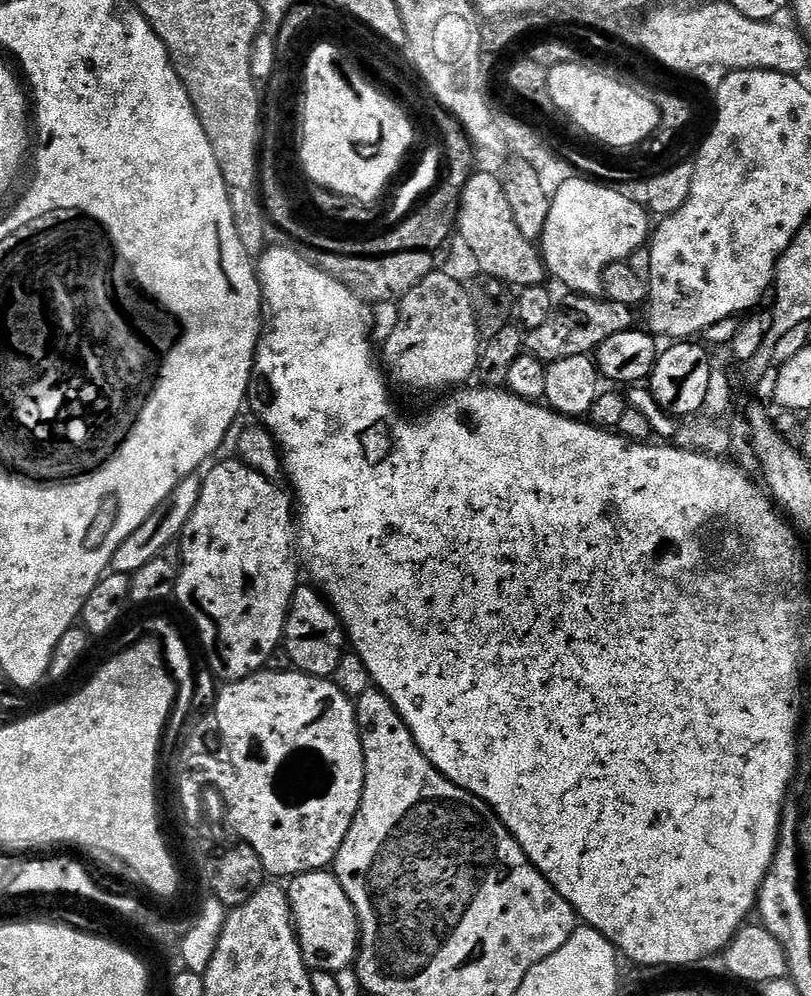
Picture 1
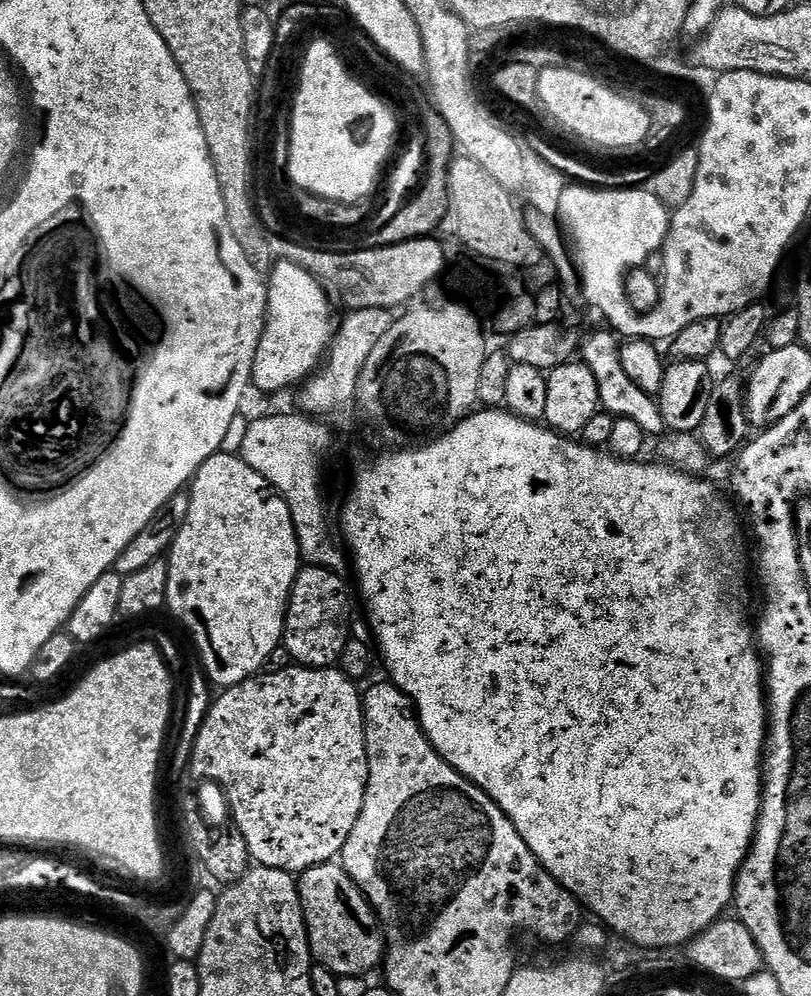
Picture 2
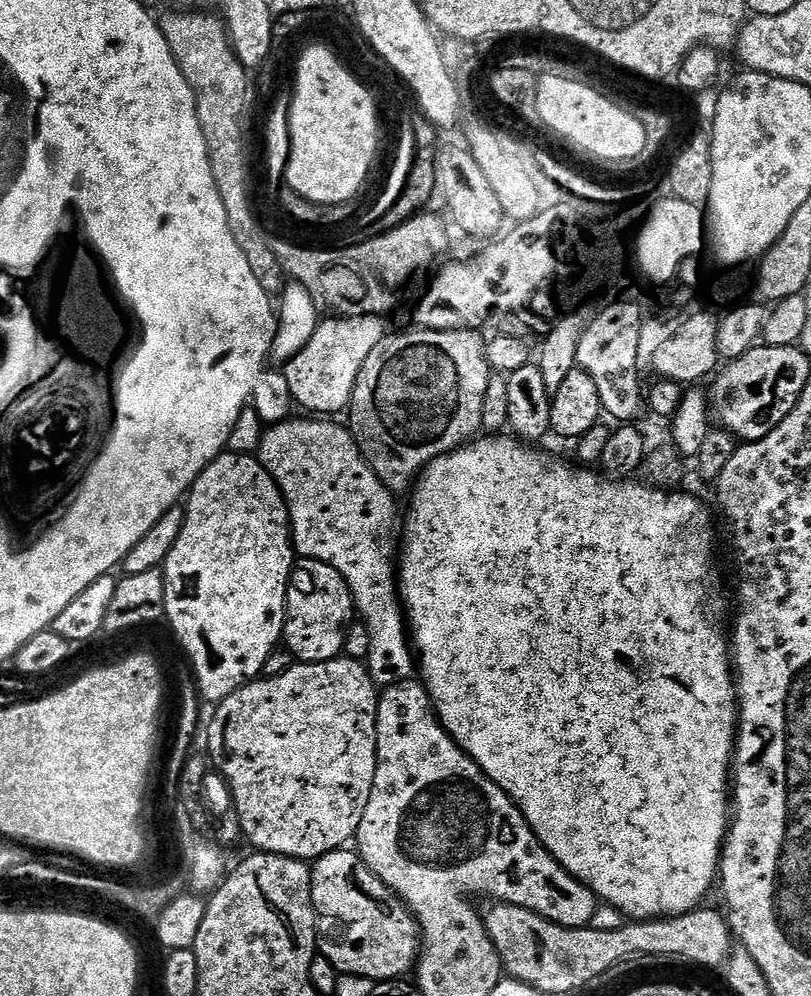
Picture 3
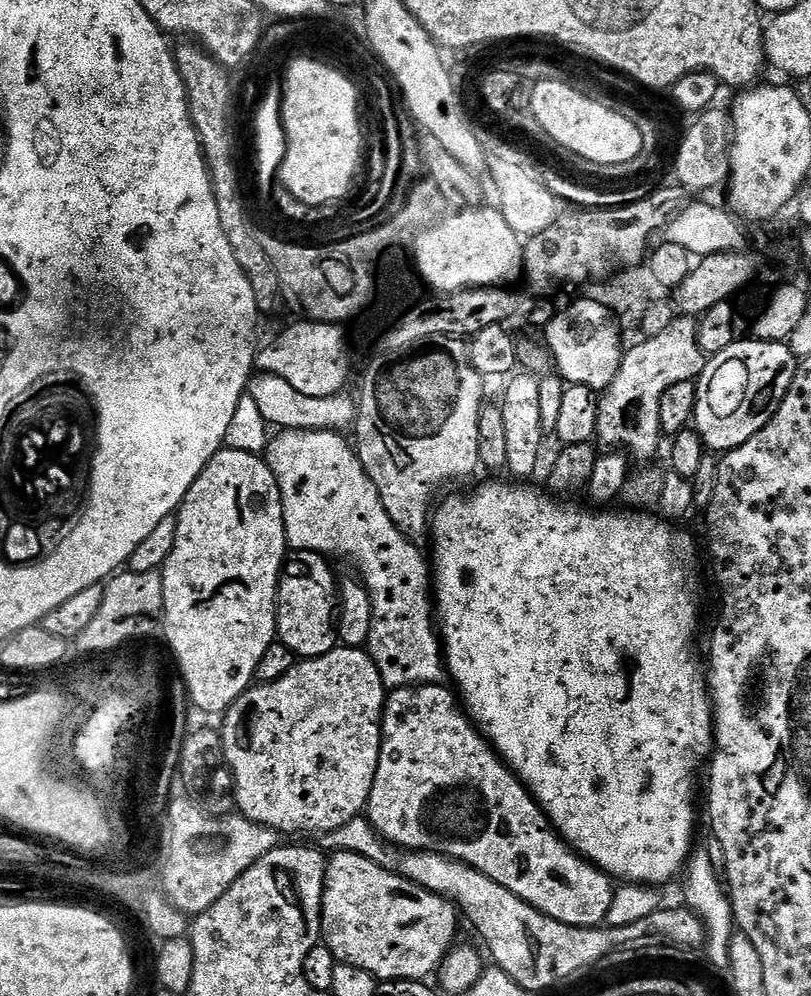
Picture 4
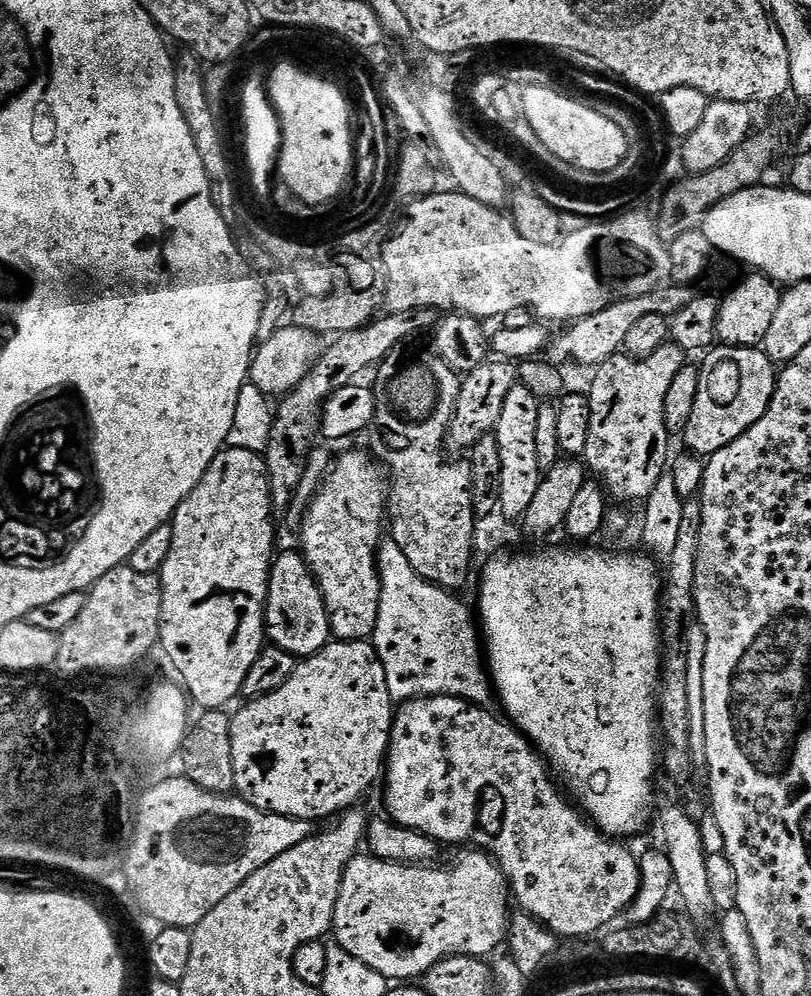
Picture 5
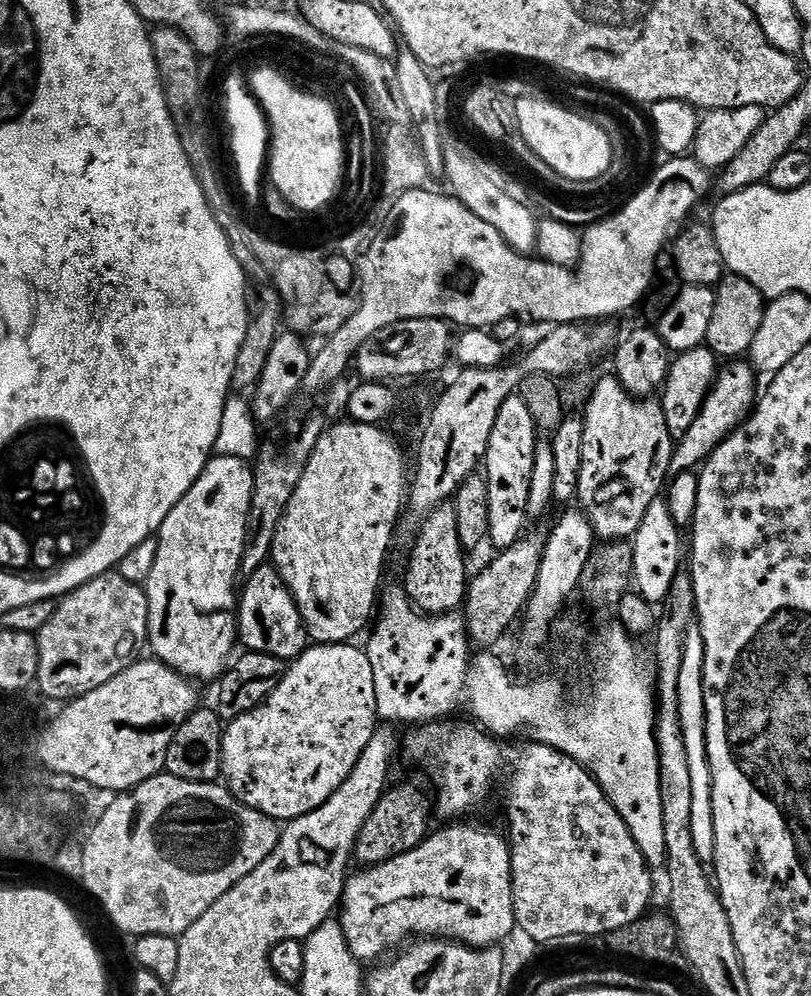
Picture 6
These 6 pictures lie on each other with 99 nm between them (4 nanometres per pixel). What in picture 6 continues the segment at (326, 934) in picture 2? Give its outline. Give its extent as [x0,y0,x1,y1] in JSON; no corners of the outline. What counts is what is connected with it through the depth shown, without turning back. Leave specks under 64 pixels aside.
[338,822,517,960]

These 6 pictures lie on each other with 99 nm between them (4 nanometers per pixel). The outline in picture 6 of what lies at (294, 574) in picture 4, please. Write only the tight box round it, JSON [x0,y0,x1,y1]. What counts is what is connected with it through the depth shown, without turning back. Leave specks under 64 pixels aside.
[238,562,309,662]

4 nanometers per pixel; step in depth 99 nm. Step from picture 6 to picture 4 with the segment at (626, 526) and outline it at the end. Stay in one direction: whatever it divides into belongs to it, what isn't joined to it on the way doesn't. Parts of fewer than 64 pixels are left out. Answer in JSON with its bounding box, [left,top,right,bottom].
[595,315,706,462]

